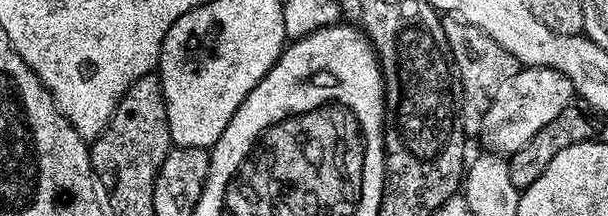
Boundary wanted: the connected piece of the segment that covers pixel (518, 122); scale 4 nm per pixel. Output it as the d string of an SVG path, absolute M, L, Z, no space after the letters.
M523 67L518 71L522 72L515 71L507 84L499 86L498 96L502 100L497 96L480 120L482 140L490 147L487 149L502 154L524 150L524 146L528 146L528 142L532 142L532 138L536 138L536 134L540 134L540 130L544 130L544 126L548 126L548 122L552 122L552 118L567 108L576 96L573 81L560 70Z

